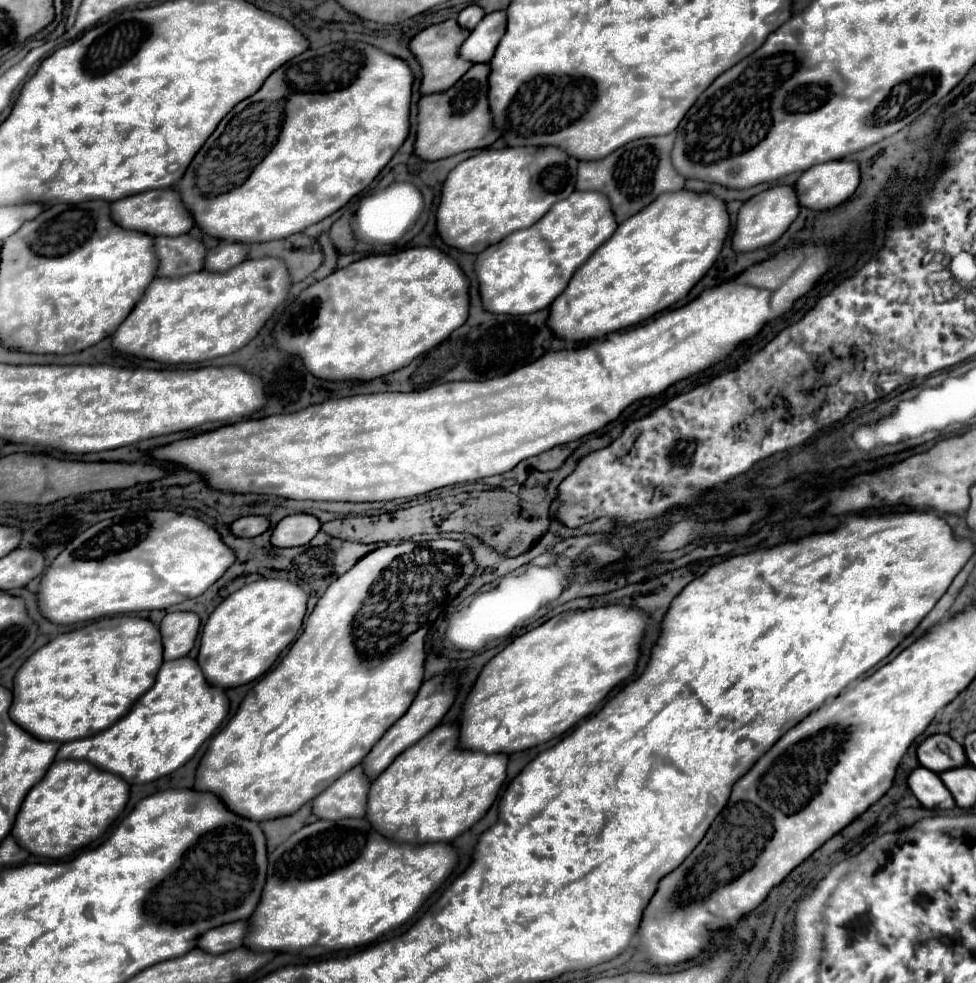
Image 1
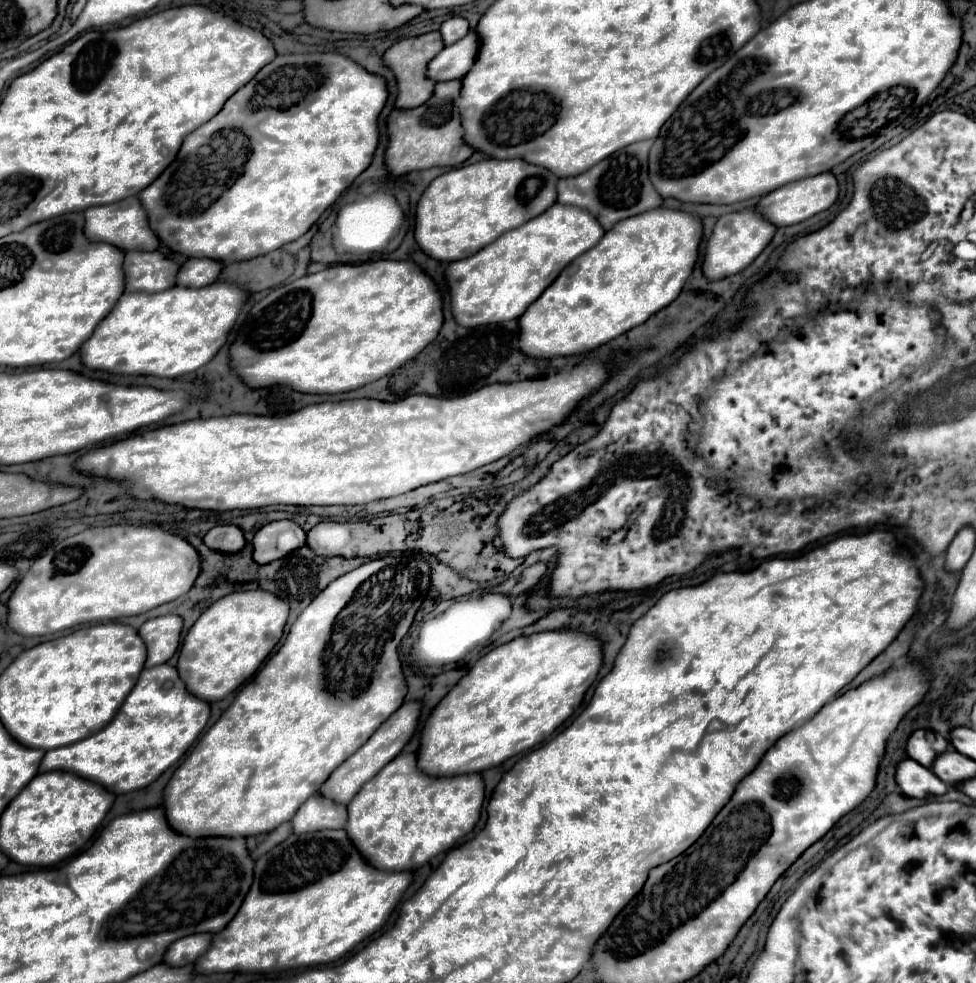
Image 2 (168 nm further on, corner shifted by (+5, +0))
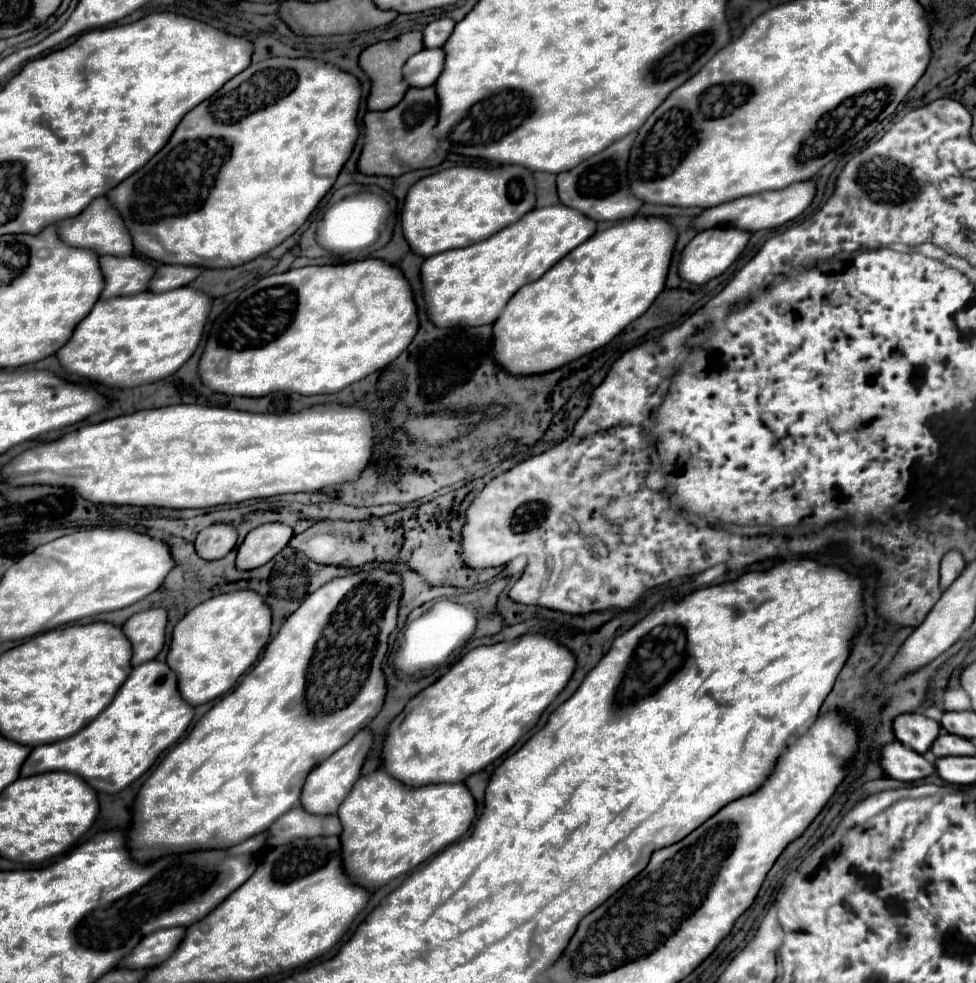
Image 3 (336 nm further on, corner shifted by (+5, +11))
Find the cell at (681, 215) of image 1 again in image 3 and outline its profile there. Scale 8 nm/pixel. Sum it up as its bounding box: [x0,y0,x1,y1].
[493,216,677,374]

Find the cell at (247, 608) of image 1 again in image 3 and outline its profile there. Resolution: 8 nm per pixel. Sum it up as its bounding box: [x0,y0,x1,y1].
[167,590,271,706]

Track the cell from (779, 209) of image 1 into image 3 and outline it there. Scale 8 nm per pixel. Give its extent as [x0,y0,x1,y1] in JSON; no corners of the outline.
[679,226,751,284]

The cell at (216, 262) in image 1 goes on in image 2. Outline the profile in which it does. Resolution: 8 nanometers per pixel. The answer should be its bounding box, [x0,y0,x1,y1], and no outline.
[177,259,223,287]

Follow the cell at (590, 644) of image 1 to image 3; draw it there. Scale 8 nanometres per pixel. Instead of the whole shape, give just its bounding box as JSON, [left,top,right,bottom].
[383,634,575,786]

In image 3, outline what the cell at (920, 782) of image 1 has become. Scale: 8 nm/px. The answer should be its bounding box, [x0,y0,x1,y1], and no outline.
[881,742,935,782]

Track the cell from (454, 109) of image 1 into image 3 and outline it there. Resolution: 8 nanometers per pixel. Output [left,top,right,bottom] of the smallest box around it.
[359,86,445,176]

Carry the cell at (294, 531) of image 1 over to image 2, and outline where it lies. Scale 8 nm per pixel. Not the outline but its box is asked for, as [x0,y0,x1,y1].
[253,521,305,565]

